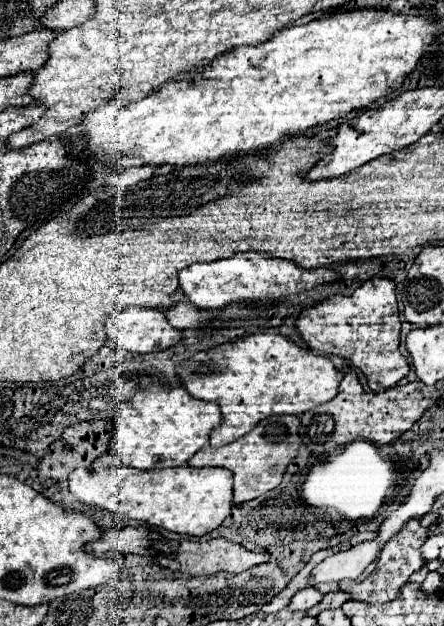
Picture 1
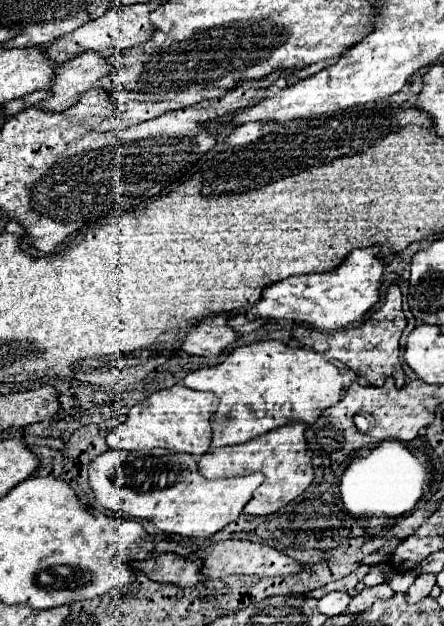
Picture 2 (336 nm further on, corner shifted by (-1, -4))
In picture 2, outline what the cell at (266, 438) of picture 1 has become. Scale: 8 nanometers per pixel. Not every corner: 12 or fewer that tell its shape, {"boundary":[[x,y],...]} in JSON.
{"boundary":[[305,423],[199,457],[207,479],[261,471],[247,515],[271,515],[313,481]]}

